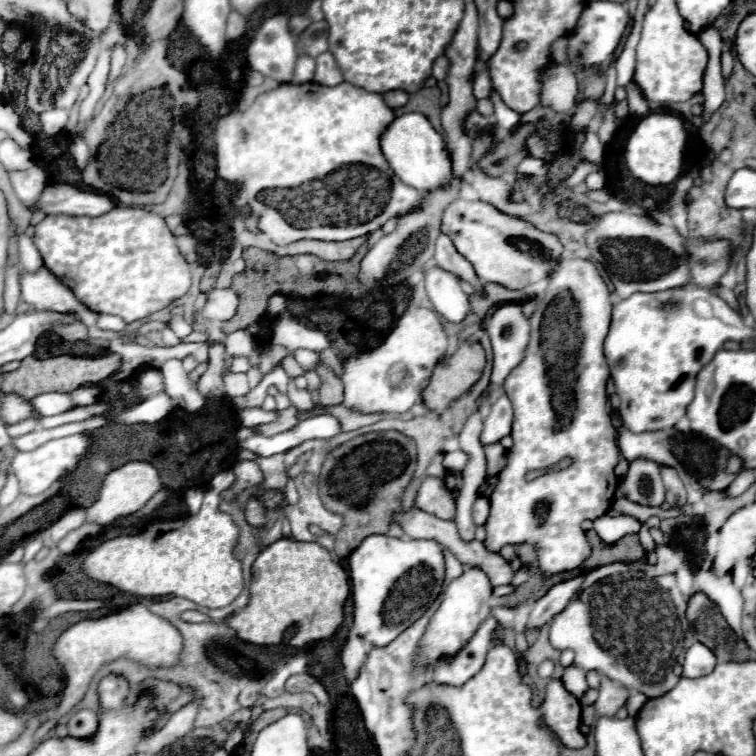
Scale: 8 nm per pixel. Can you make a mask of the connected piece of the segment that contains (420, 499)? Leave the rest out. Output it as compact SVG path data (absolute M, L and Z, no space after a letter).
M428 476L422 480L422 484L416 492L414 506L428 512L428 514L434 514L436 518L454 520L454 516L456 516L456 492L446 486L444 478Z

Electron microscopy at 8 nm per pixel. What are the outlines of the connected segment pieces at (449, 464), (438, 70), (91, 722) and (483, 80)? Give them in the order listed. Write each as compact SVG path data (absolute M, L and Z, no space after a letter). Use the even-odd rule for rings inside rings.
M454 450L454 452L446 452L444 454L444 460L442 460L442 466L446 470L462 470L468 462L468 454L462 452L462 450Z
M446 56L436 58L436 62L434 62L434 66L432 66L432 76L434 76L436 80L444 80L444 78L446 78L446 70L448 70L448 60L446 60Z
M78 710L68 720L68 734L76 738L88 738L98 728L98 714L94 710Z
M480 70L474 76L474 98L482 100L482 98L488 98L488 96L490 96L490 78L484 70Z

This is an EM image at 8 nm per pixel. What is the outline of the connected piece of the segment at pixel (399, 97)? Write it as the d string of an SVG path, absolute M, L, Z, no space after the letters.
M392 90L392 92L386 92L384 94L384 100L390 108L400 108L408 102L408 94L404 90Z

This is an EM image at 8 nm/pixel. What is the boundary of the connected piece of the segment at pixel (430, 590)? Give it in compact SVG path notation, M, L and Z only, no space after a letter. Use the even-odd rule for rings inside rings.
M368 536L348 558L354 622L352 632L374 646L390 644L438 598L444 582L444 548L434 540Z

